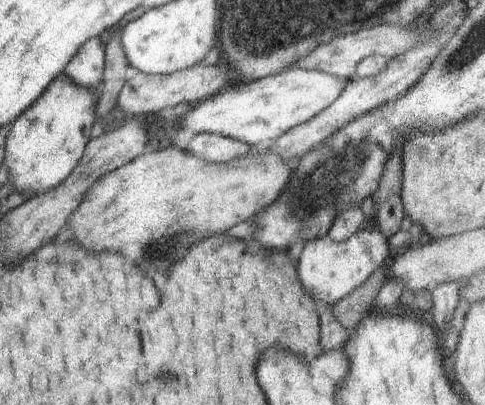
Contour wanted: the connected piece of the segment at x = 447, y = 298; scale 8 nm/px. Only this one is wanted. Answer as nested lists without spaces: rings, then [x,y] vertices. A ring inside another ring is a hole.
[[[455,281],[439,283],[431,291],[433,295],[431,317],[433,317],[433,323],[439,329],[440,337],[443,335],[443,329],[449,325],[449,319],[452,319],[455,307],[457,307],[461,296]]]

